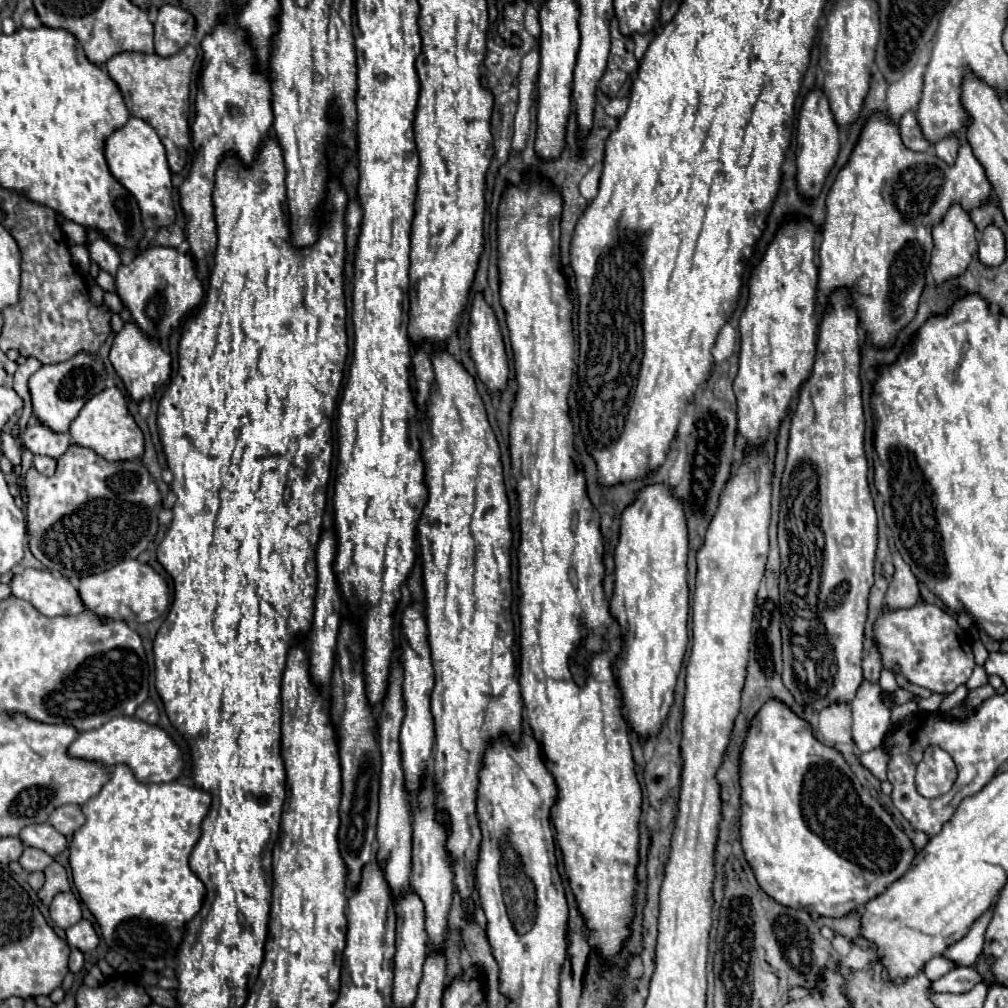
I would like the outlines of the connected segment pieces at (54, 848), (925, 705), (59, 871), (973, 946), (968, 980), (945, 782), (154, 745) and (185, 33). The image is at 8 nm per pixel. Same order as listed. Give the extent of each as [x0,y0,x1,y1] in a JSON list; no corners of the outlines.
[[20,823,68,857],[918,693,950,713],[38,861,70,905],[942,905,994,965],[932,967,982,993],[916,745,958,799],[68,715,184,783],[154,5,196,57]]

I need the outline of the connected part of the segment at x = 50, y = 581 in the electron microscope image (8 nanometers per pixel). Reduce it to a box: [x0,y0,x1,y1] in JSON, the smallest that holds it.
[10,569,86,617]

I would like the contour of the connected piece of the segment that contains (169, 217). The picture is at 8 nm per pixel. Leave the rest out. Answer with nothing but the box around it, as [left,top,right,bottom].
[106,117,176,231]

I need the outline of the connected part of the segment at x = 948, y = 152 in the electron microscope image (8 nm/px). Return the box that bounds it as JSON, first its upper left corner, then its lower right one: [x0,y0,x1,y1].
[934,135,960,165]

